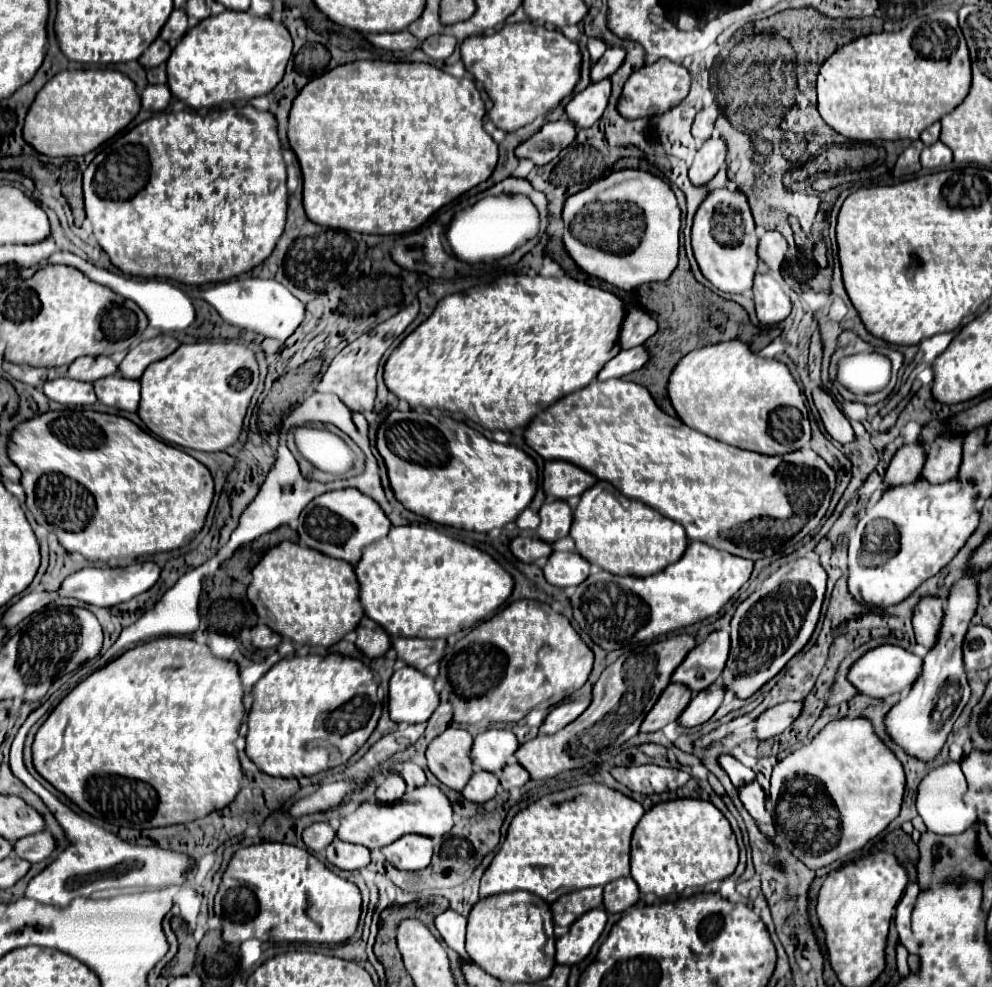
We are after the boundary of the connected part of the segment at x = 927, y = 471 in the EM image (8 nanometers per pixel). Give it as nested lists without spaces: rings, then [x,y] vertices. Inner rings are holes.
[[[939,437],[927,449],[927,461],[921,475],[931,483],[943,483],[959,473],[965,437]]]

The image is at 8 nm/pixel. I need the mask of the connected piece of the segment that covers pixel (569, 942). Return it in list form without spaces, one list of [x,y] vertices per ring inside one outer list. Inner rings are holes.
[[[603,907],[587,911],[579,921],[575,921],[567,935],[557,939],[557,955],[555,961],[561,965],[575,965],[583,961],[589,953],[599,935],[603,933],[607,923],[607,913]]]

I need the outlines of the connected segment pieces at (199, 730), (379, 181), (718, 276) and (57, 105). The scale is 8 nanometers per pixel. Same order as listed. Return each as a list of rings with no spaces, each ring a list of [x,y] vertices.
[[[163,637],[155,639],[151,643],[139,645],[135,649],[125,651],[121,657],[113,659],[93,675],[89,675],[83,683],[79,683],[47,717],[47,721],[39,727],[35,741],[33,741],[33,765],[35,769],[61,793],[65,793],[79,809],[85,813],[119,825],[119,827],[131,827],[131,829],[149,829],[149,827],[169,827],[179,823],[189,823],[195,819],[201,819],[217,809],[223,809],[229,805],[235,795],[241,789],[243,781],[243,769],[239,763],[235,739],[239,737],[239,725],[245,715],[243,707],[245,689],[239,677],[239,667],[235,661],[219,659],[215,657],[207,645],[199,645],[189,637]]]
[[[355,61],[347,65],[339,65],[321,77],[309,81],[301,93],[293,101],[293,109],[289,115],[289,143],[297,153],[301,173],[303,173],[303,205],[307,217],[323,227],[339,229],[339,231],[357,231],[357,233],[369,233],[369,235],[401,235],[411,233],[419,229],[423,223],[429,221],[429,217],[439,211],[449,199],[459,197],[461,193],[469,191],[471,187],[487,181],[497,167],[499,159],[499,147],[491,139],[491,135],[483,129],[483,117],[485,117],[485,103],[471,79],[455,79],[443,71],[439,71],[433,64],[387,62],[387,61]]]
[[[727,187],[713,189],[705,201],[699,205],[693,227],[691,245],[701,273],[723,293],[747,293],[753,285],[753,275],[757,271],[757,235],[749,199],[741,191],[731,191]]]
[[[111,69],[61,71],[37,93],[25,117],[23,137],[39,153],[49,157],[87,155],[121,133],[141,111],[135,83]]]

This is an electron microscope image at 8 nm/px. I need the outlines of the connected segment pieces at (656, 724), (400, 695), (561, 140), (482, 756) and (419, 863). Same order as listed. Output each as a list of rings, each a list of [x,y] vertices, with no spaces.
[[[667,685],[667,689],[661,693],[659,701],[653,705],[653,709],[643,719],[643,725],[639,727],[641,733],[655,733],[661,731],[667,723],[673,723],[679,719],[683,709],[691,701],[691,691],[685,685]]]
[[[411,665],[399,667],[389,685],[389,713],[395,723],[425,723],[439,707],[439,693],[435,691],[435,679],[427,677],[419,669],[411,669]]]
[[[559,119],[555,123],[545,123],[539,133],[521,143],[515,149],[519,159],[533,159],[537,165],[545,165],[557,157],[577,135],[577,127],[569,119]]]
[[[489,729],[475,737],[469,757],[477,767],[497,775],[507,765],[517,747],[519,747],[517,737],[511,731]]]
[[[403,835],[393,845],[381,849],[387,861],[403,871],[421,871],[429,865],[433,855],[433,843],[423,835]]]

